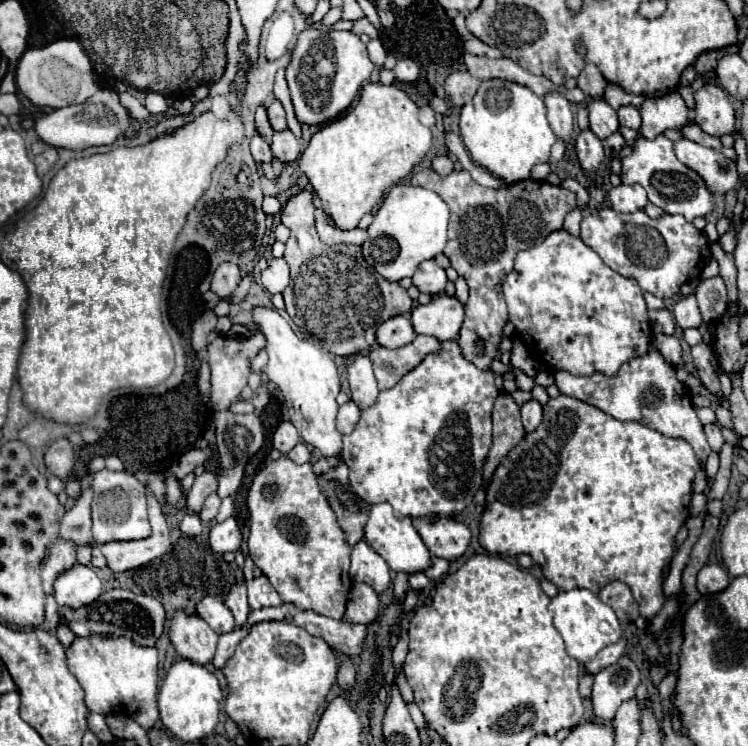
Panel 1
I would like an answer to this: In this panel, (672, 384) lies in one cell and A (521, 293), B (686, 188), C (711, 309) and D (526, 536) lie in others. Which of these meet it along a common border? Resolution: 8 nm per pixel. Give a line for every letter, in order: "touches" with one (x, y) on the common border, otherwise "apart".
A: touches (601, 372)
B: apart
C: apart
D: touches (636, 421)

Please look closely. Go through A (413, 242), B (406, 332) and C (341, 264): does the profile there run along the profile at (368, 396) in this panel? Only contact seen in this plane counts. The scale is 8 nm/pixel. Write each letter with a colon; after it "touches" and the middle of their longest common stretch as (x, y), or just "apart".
A: apart
B: apart
C: touches (357, 354)

